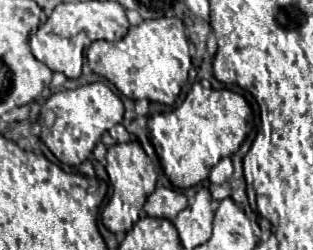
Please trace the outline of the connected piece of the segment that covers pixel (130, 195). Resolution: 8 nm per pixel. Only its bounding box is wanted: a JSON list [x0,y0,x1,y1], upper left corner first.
[102,142,156,232]

